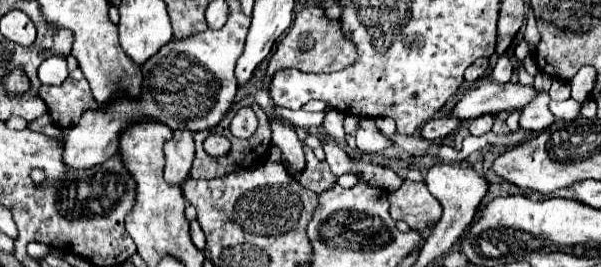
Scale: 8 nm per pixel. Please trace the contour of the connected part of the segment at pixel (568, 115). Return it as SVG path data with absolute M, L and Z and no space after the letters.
M567 99L567 101L551 101L549 103L551 107L551 113L557 117L557 119L567 119L567 121L575 121L579 119L581 115L581 107L583 103L581 101L575 101L575 99Z

